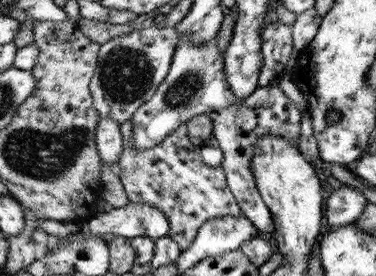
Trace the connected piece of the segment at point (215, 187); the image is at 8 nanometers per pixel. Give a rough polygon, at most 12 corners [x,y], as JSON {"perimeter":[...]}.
{"perimeter":[[186,123],[137,151],[121,124],[128,201],[163,212],[183,250],[242,215],[221,166],[189,165]]}

